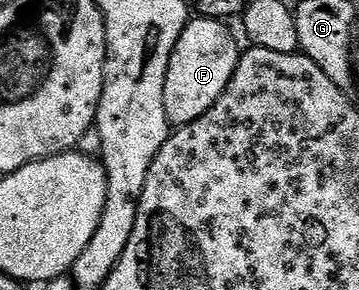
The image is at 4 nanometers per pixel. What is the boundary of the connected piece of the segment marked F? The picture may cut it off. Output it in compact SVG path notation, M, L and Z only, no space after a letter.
M193 17L186 24L166 72L166 116L173 127L179 128L198 120L226 92L240 63L242 46L236 43L227 21L218 18Z

